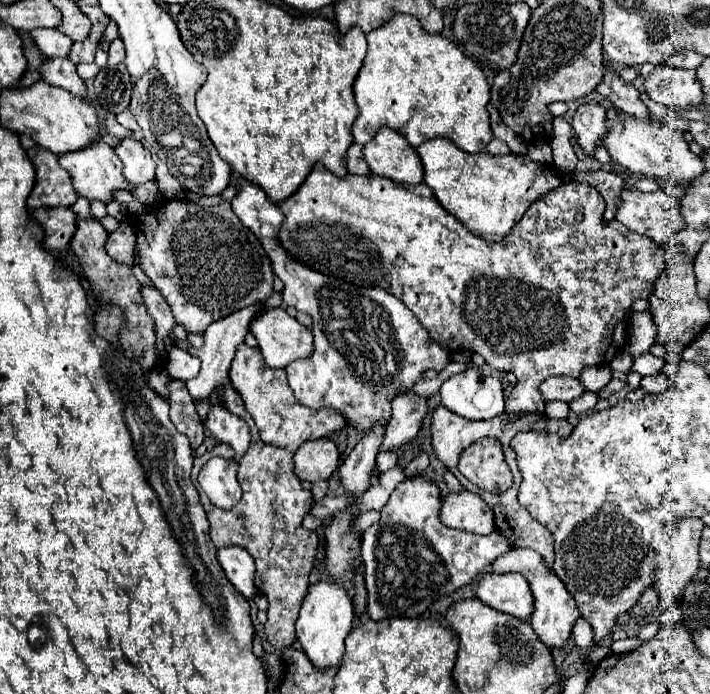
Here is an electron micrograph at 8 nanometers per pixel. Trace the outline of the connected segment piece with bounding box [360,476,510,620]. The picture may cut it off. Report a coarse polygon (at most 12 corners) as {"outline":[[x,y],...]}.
{"outline":[[426,478],[362,534],[372,620],[416,618],[472,582],[506,537],[440,522]]}

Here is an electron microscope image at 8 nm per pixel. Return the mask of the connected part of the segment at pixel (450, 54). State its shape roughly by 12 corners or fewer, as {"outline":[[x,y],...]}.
{"outline":[[410,14],[366,38],[352,128],[414,148],[492,140],[490,86],[458,44]]}

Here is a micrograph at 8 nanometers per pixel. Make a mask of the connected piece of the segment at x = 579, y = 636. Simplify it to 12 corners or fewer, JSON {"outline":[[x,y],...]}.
{"outline":[[584,618],[576,622],[572,636],[576,646],[592,646],[594,630]]}

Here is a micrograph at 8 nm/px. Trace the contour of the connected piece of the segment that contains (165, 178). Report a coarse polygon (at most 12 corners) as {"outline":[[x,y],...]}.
{"outline":[[158,162],[156,182],[160,194],[168,200],[184,190],[170,176],[164,162]]}

